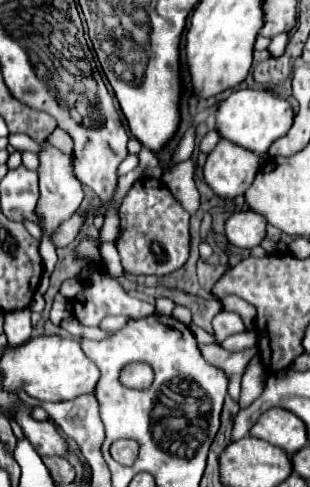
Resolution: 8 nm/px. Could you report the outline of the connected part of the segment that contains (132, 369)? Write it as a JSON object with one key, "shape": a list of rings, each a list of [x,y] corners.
{"shape":[[[129,364],[121,372],[121,382],[129,384],[129,388],[149,388],[153,382],[153,370],[147,364]]]}

